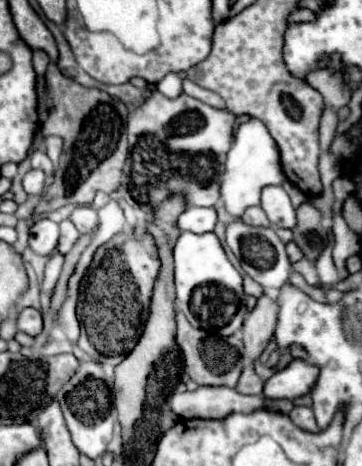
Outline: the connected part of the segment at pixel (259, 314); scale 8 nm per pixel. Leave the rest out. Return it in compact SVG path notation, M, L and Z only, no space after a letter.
M267 294L257 298L257 306L243 320L243 344L249 356L259 356L275 334L275 316L279 314L277 300Z

